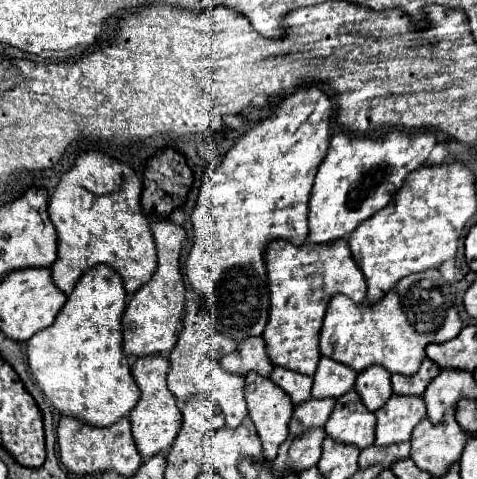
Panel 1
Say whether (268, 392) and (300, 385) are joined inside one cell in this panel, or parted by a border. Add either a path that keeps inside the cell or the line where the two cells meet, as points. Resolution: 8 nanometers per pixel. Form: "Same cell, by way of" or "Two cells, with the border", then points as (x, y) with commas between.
Two cells, with the border (269, 378), (273, 384), (276, 384), (287, 393), (288, 399), (291, 399), (294, 407)

